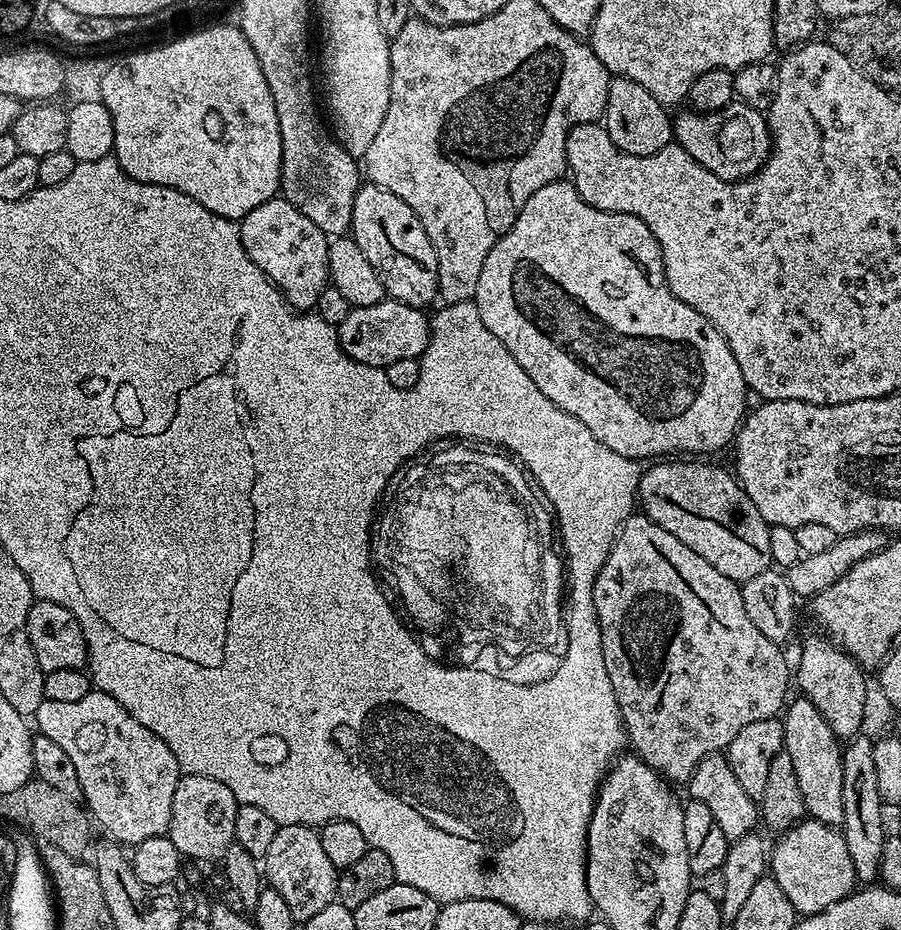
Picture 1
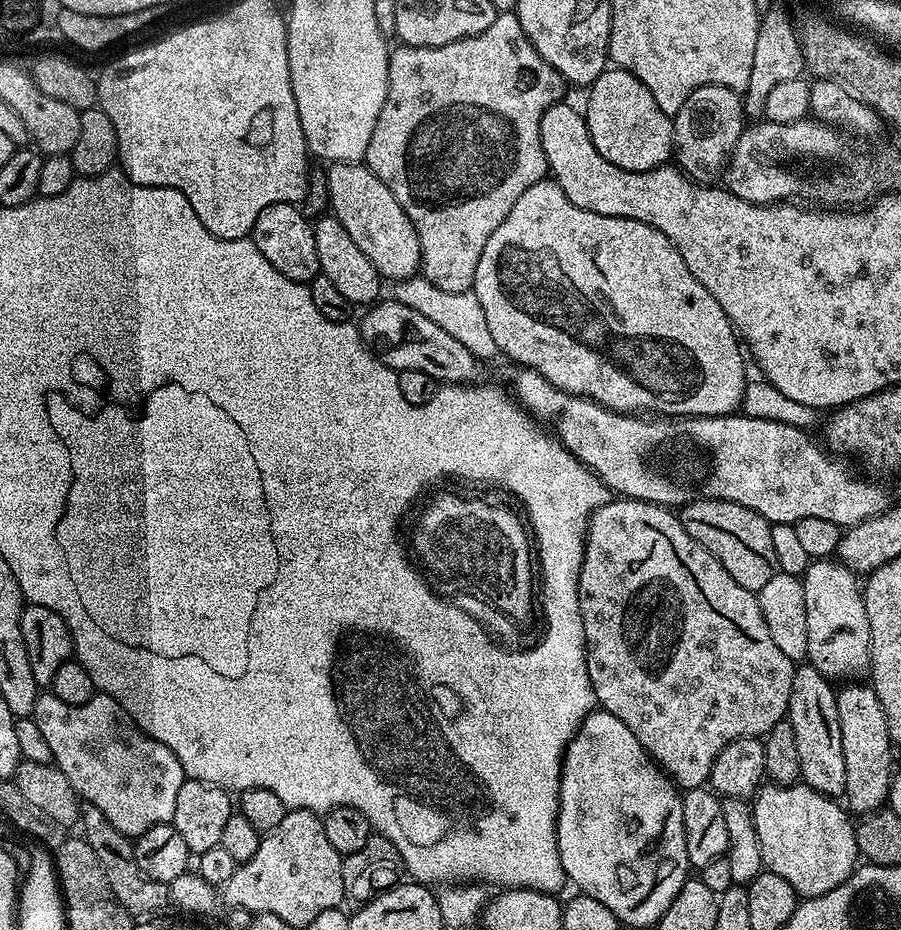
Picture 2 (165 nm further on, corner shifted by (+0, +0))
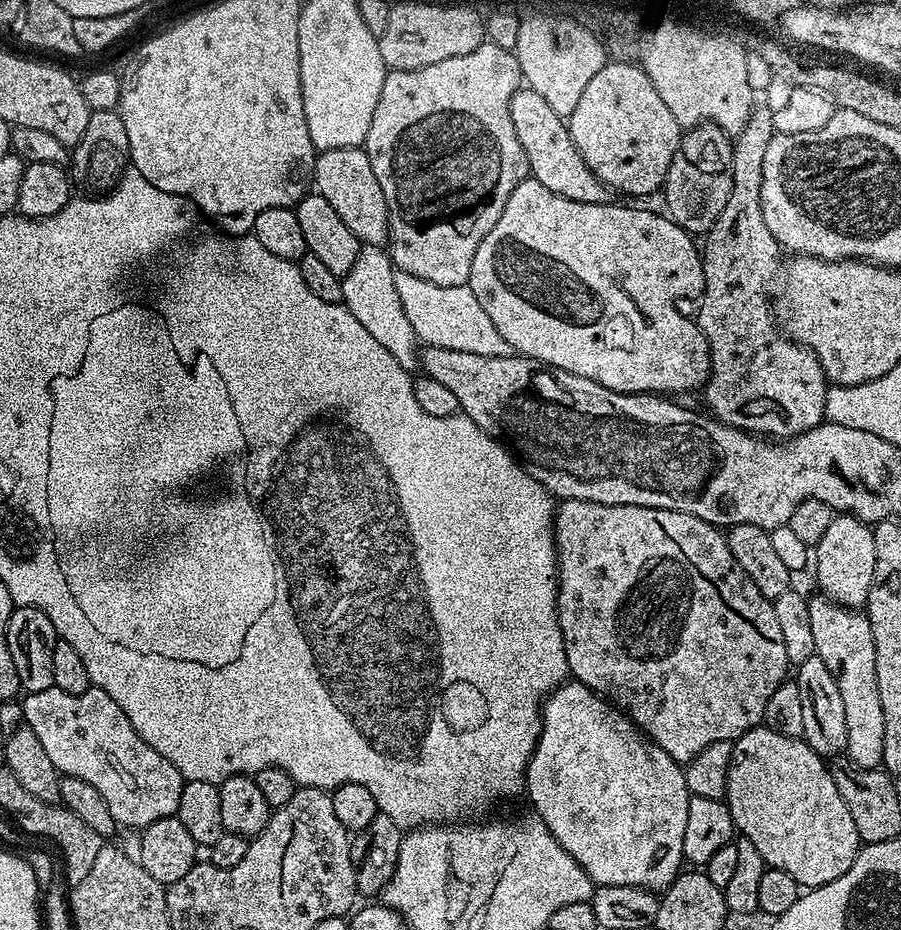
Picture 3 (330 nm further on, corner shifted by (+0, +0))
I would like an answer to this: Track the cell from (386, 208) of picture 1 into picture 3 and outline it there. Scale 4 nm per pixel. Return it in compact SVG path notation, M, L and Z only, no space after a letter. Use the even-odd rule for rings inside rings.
M363 147L339 148L320 152L312 171L312 184L315 195L326 198L330 206L338 213L338 218L346 222L350 234L358 238L361 245L383 245L388 238L388 207L382 194L382 186L378 186L378 178L374 178L374 169L370 167L370 158Z

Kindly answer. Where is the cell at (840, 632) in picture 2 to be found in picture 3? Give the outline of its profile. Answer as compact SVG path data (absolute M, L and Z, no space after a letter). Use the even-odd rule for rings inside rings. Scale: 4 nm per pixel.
M847 514L833 515L822 542L814 545L816 584L821 593L843 608L863 609L874 582L874 531L863 520Z

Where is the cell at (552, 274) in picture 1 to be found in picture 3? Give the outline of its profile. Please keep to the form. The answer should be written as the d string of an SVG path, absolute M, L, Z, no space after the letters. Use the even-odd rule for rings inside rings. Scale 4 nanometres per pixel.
M525 178L518 182L518 186L514 186L514 194L506 198L506 210L502 210L502 218L494 222L494 230L482 238L482 246L478 246L478 254L474 254L474 266L470 266L467 285L472 288L482 309L490 316L490 321L498 328L498 333L510 344L513 353L540 360L551 368L561 368L570 374L590 378L615 392L676 394L672 392L692 392L695 388L697 391L712 371L708 343L699 324L691 315L680 312L679 308L683 300L695 301L704 293L702 252L692 233L676 224L667 214L659 216L648 208L627 208L626 205L615 202L574 202L570 198L562 198L562 194L554 194L554 190L546 190L542 182Z

